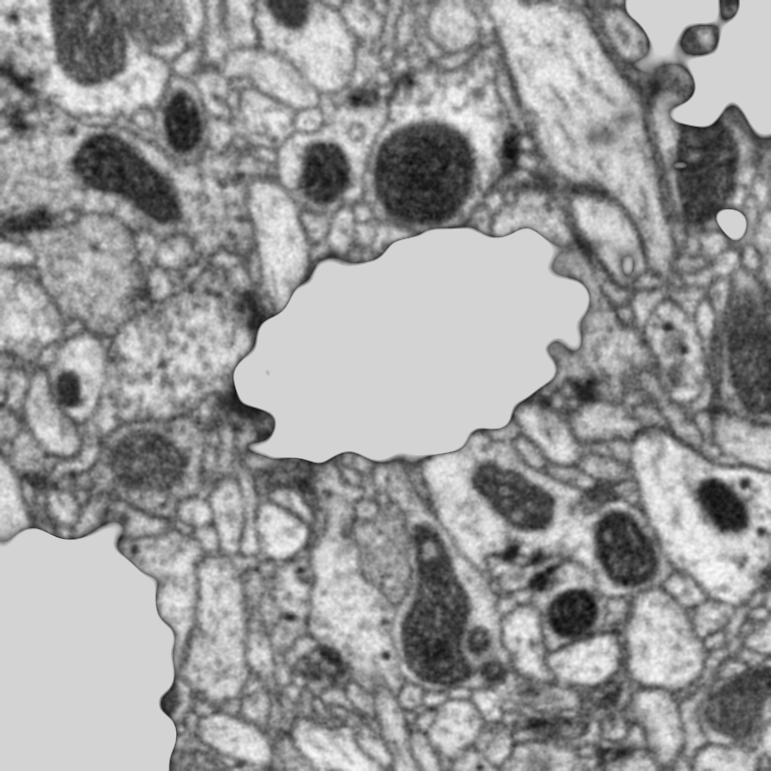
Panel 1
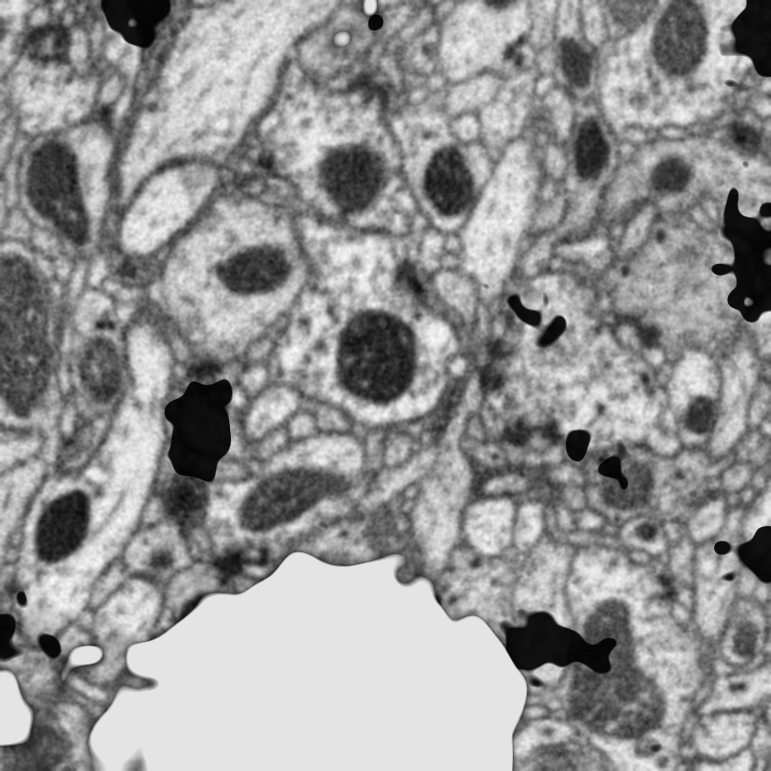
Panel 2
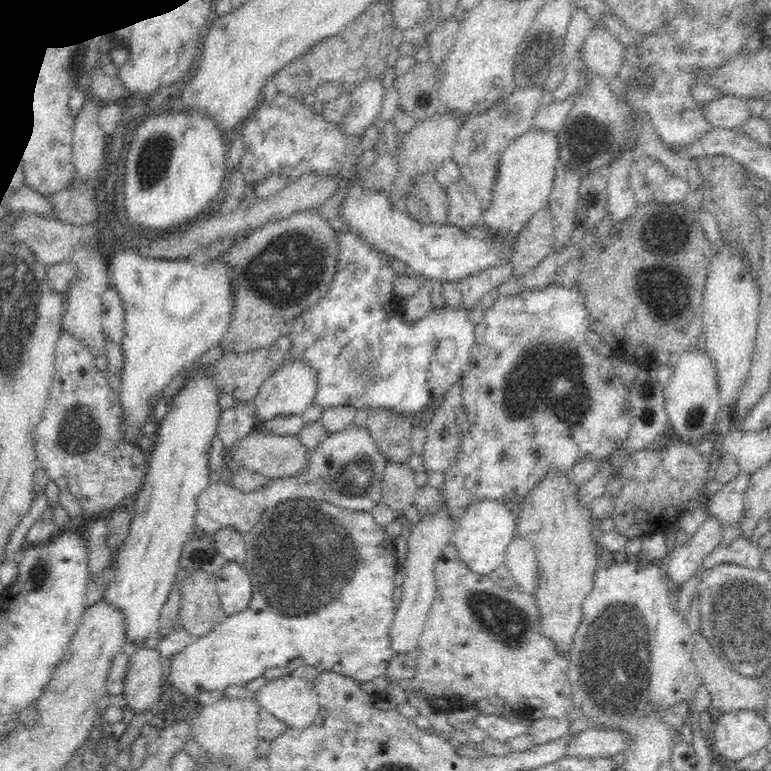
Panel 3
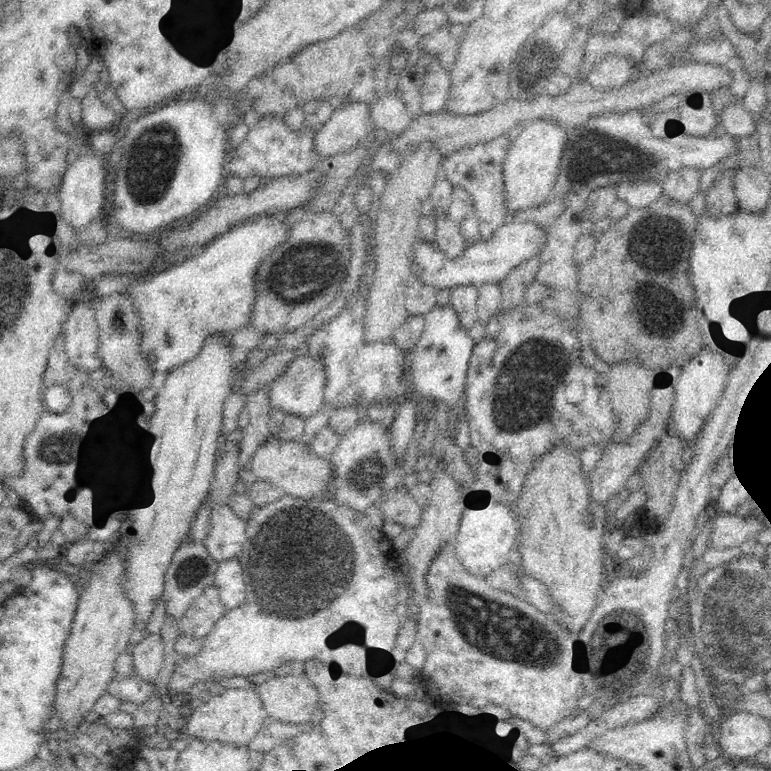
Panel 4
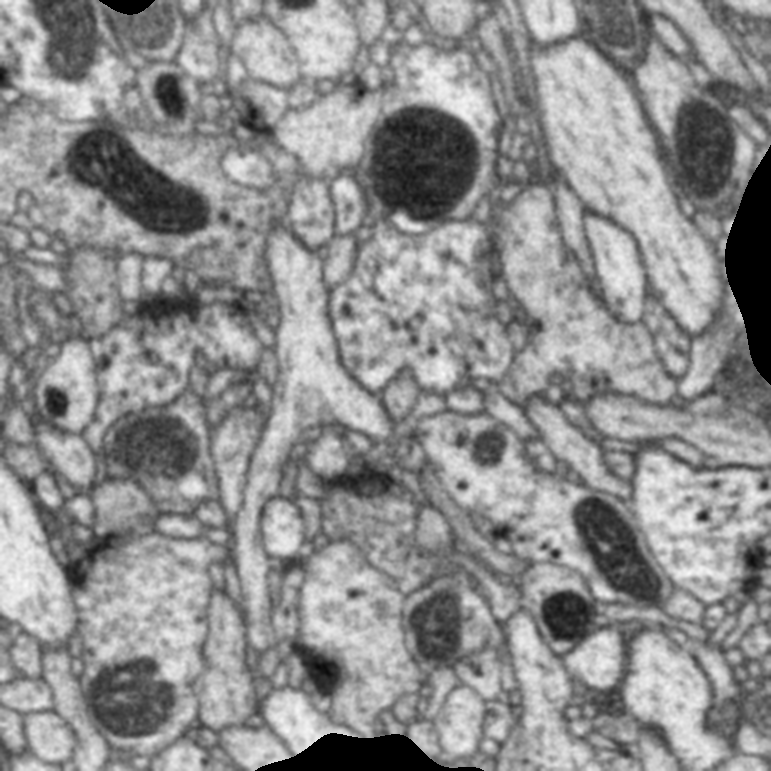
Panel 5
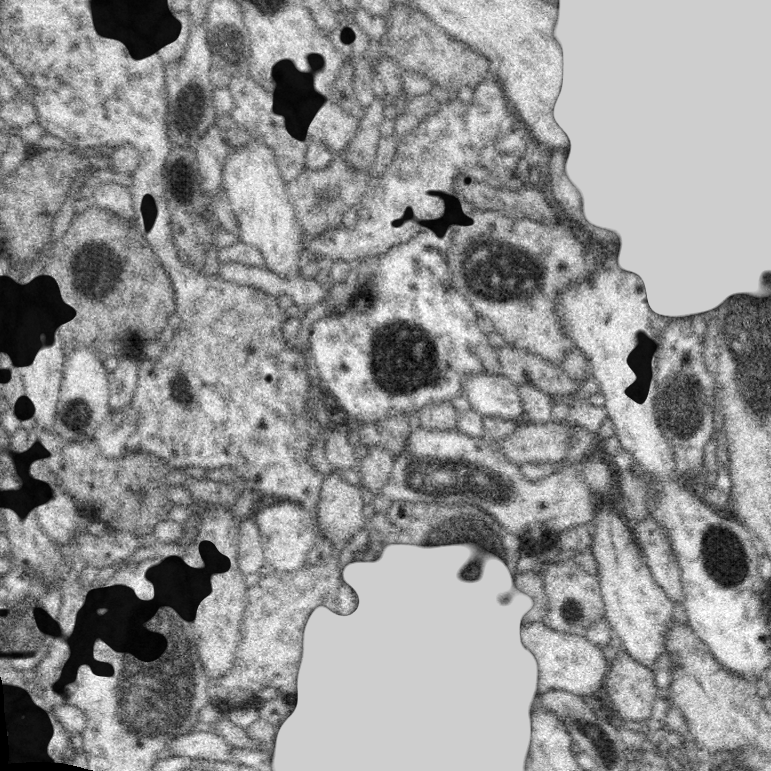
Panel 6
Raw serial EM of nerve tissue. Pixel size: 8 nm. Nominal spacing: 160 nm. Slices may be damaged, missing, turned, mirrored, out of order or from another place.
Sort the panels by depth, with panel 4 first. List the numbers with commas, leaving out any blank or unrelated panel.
4, 3, 6, 2, 1, 5

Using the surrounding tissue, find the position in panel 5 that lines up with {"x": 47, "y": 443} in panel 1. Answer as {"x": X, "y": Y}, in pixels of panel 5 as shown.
{"x": 48, "y": 456}

